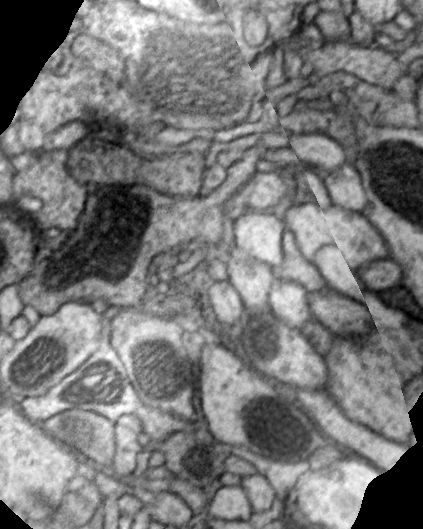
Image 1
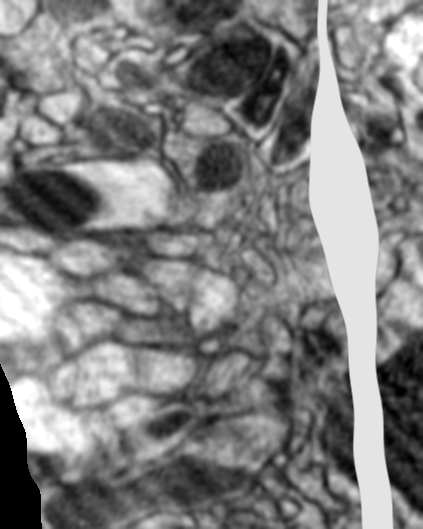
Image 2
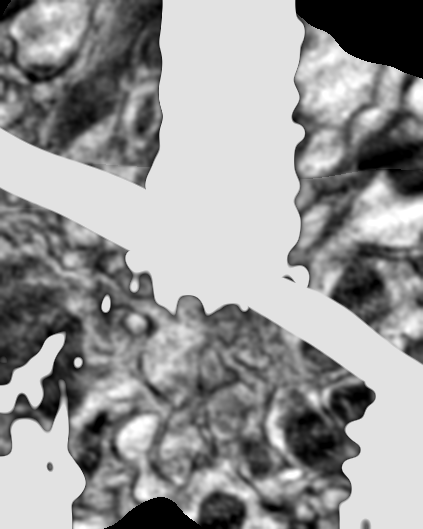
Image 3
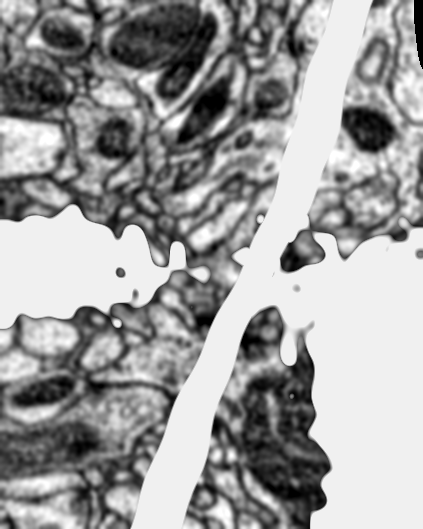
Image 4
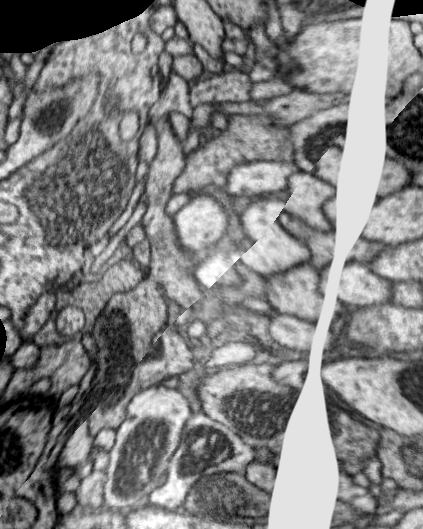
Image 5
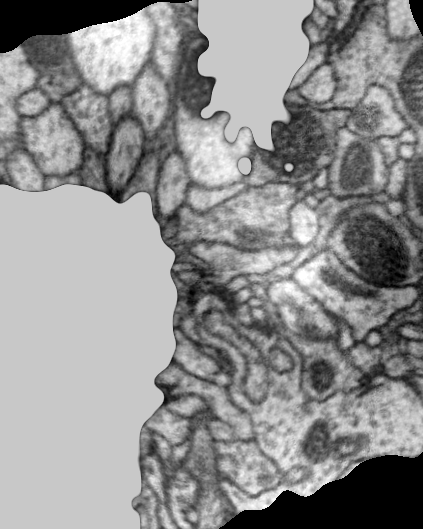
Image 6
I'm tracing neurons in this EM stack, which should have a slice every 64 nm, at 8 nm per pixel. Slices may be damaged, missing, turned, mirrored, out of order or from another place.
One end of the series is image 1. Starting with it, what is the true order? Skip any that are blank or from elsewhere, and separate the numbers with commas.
1, 5, 3, 2, 4, 6

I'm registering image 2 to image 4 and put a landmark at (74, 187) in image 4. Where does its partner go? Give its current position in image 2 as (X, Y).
(186, 229)

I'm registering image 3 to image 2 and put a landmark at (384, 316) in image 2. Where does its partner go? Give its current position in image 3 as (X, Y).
(119, 362)

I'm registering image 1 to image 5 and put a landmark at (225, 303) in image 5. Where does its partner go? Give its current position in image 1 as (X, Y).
(202, 264)

